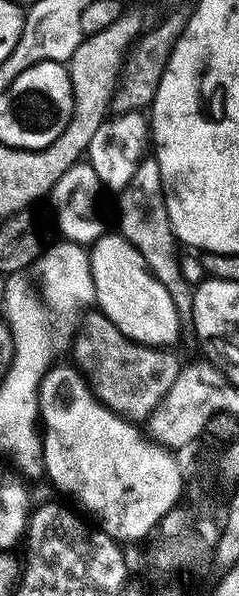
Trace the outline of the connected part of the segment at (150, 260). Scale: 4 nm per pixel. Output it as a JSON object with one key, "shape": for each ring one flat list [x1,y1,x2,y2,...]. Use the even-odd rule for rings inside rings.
{"shape":[[152,155,142,158,134,177,117,197,119,197,118,233,124,236,141,256,144,256,146,267,168,290,168,295,172,297,172,301,176,305,179,320,184,323,189,322,191,311,194,308,193,286,184,279,179,257,180,249,168,217,166,196,162,188,157,159]]}

